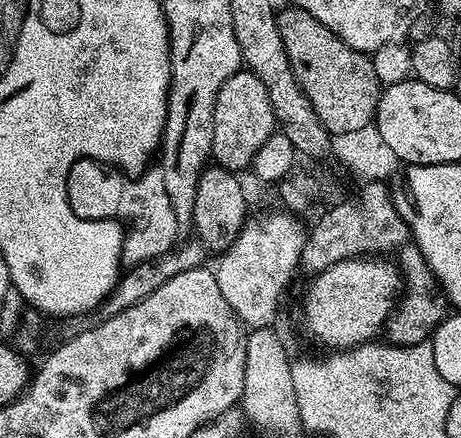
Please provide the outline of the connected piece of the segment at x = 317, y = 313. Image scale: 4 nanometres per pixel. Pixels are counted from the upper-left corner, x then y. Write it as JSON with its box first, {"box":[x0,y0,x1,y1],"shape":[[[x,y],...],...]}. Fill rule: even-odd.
{"box":[303,258,401,350],"shape":[[[387,258],[342,260],[332,264],[330,268],[324,268],[312,280],[315,281],[308,286],[307,293],[303,296],[303,324],[309,335],[328,344],[331,350],[350,350],[374,341],[384,331],[387,320],[396,311],[397,297],[401,292],[400,269]]]}

